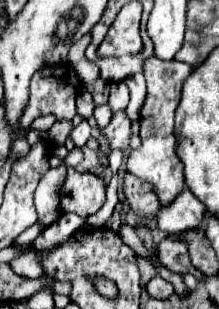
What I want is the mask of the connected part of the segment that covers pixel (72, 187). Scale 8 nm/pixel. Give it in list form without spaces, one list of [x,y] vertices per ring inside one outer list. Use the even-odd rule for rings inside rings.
[[[68,168],[66,182],[62,186],[62,212],[74,212],[82,218],[98,212],[106,202],[106,186],[104,180],[92,176],[90,172],[78,172],[76,168]]]

